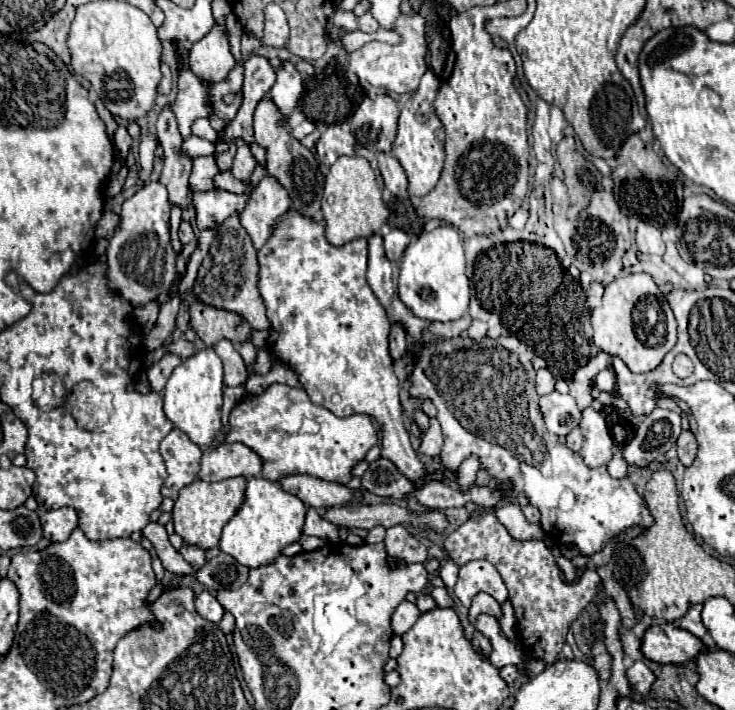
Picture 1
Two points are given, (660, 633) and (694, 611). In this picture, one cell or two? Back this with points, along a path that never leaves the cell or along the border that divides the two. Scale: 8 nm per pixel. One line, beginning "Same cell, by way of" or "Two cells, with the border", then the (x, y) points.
Two cells, with the border (680, 626), (681, 628), (683, 628), (683, 630), (691, 632), (693, 636), (697, 636), (699, 640), (702, 640), (708, 646), (708, 649)

